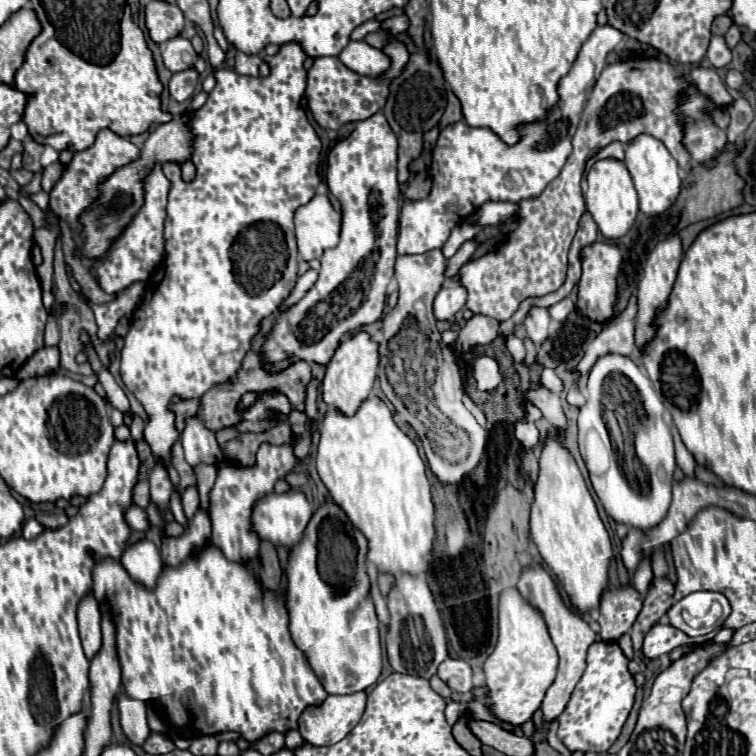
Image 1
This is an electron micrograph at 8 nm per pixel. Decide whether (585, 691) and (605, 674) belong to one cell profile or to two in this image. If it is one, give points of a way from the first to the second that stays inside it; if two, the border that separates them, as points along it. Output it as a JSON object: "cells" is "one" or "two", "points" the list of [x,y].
{"cells":"one","points":[[591,678]]}

